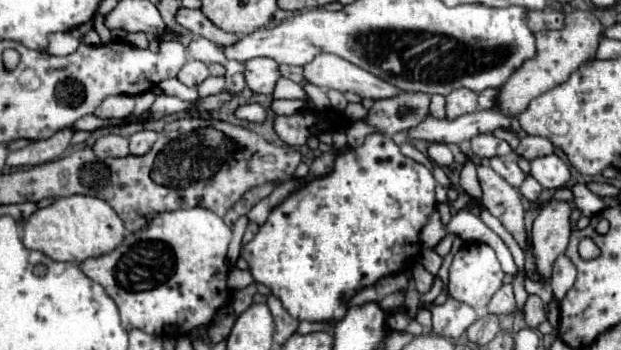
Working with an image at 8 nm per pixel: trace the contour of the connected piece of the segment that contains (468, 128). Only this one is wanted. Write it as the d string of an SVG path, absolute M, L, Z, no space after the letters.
M476 110L468 116L460 116L460 120L436 120L428 116L428 120L420 124L420 128L412 128L410 136L428 142L460 144L478 134L494 132L498 128L510 128L510 118L496 110Z

